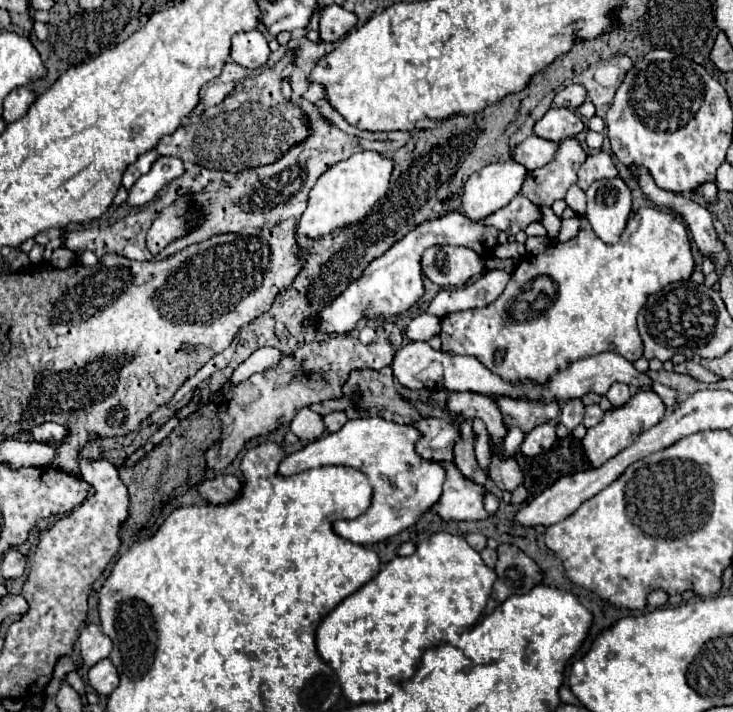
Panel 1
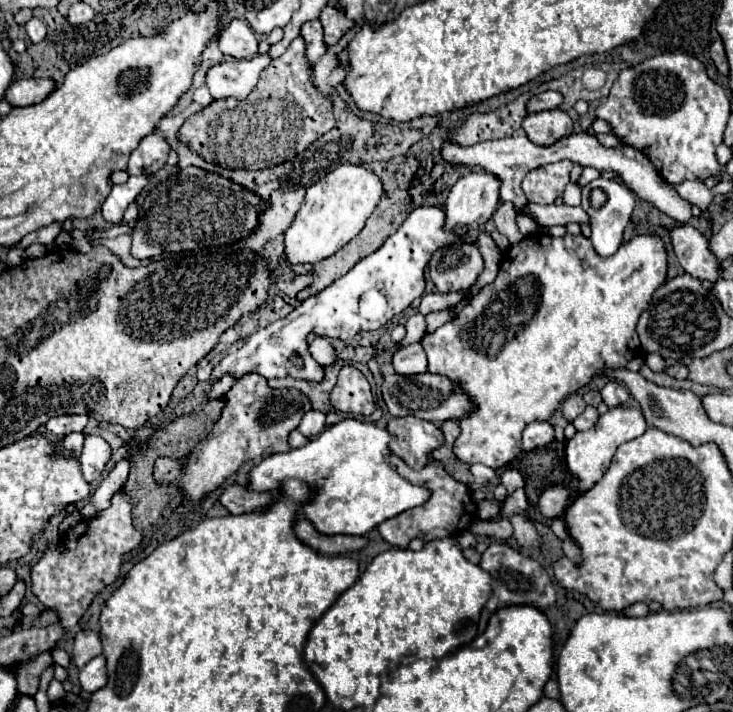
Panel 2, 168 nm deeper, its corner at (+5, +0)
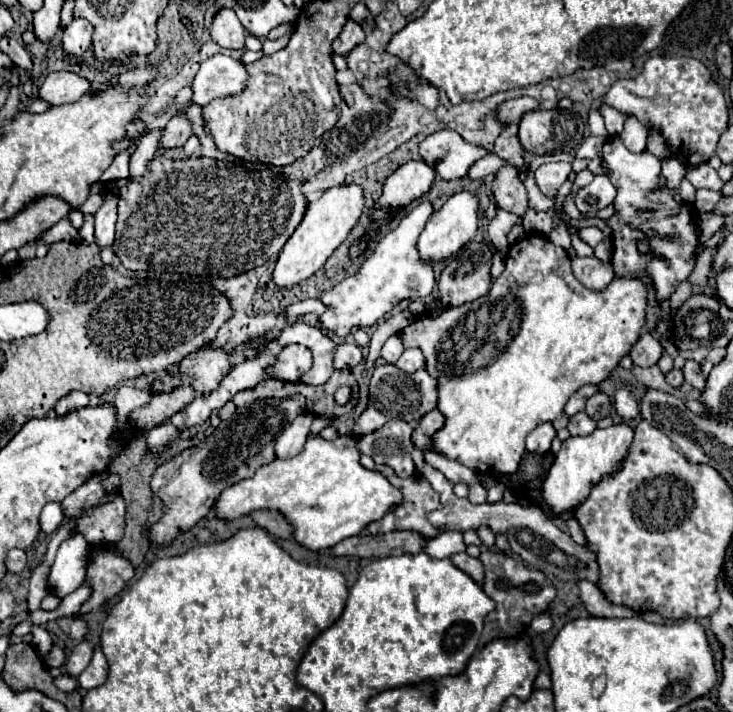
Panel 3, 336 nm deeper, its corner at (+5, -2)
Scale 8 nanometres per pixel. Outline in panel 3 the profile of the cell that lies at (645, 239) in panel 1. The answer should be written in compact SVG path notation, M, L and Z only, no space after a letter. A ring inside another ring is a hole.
M525 236L521 240L517 240L515 244L511 244L509 252L507 252L507 260L505 260L505 271L503 278L499 278L497 282L493 282L491 292L487 296L483 296L481 300L457 306L457 308L449 308L445 310L439 318L429 318L429 316L421 316L415 318L415 322L411 326L407 326L405 330L399 332L399 336L403 338L403 344L407 348L419 348L425 356L427 362L427 372L439 382L439 404L437 408L443 412L445 416L445 426L435 434L433 442L435 442L435 450L443 456L447 456L449 460L461 462L463 466L475 470L477 474L493 474L493 472L501 472L501 474L513 474L519 468L519 460L525 452L525 438L527 434L543 424L543 422L551 422L555 418L559 418L563 414L563 408L569 400L569 396L573 392L577 392L581 386L585 384L599 384L603 382L611 370L621 362L623 356L627 356L633 348L633 344L637 342L641 328L645 324L645 312L647 312L647 290L649 290L649 280L633 280L633 278L625 278L625 276L617 276L611 280L611 284L605 290L585 290L583 292L575 292L571 286L577 286L577 280L571 280L571 260L567 256L567 250L561 246L555 246L553 242L549 242L549 238L543 236Z

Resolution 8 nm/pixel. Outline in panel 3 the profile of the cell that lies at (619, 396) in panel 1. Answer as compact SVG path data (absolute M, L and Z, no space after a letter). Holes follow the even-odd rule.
M619 388L615 392L615 410L623 420L631 420L639 414L639 404L627 388Z

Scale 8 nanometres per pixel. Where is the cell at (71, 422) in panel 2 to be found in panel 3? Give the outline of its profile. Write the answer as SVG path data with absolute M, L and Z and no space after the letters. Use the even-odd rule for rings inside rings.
M71 392L71 394L67 394L65 398L61 398L57 402L55 414L65 416L65 414L69 414L69 412L73 412L77 408L85 408L85 406L89 406L89 396L83 394L83 392Z

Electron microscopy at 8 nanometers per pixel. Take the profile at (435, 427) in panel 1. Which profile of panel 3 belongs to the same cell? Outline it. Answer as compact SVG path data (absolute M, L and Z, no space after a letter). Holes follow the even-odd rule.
M389 420L389 424L385 424L381 430L361 436L359 450L361 454L371 456L377 464L389 464L397 472L397 476L413 476L413 428L415 426L405 420Z

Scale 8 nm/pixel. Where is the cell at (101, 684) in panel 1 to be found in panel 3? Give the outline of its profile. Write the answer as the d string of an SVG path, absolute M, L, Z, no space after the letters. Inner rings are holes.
M97 648L95 654L93 654L91 664L89 664L81 674L79 674L77 682L79 682L79 686L85 688L85 690L97 688L97 686L101 686L101 684L107 680L107 670L109 670L107 660L105 660L101 648Z

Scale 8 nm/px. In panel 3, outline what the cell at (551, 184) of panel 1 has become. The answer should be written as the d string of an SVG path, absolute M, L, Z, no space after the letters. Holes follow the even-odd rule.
M557 160L557 162L545 162L541 164L533 178L535 178L535 184L537 188L547 196L547 198L555 198L557 190L561 188L561 184L567 180L571 172L571 164L569 162L563 162L563 160Z

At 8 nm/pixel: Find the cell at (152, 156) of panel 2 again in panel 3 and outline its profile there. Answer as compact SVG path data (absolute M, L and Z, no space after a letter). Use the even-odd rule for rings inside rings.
M173 116L165 126L165 134L159 138L159 148L161 150L181 148L191 134L193 134L191 124L183 116Z

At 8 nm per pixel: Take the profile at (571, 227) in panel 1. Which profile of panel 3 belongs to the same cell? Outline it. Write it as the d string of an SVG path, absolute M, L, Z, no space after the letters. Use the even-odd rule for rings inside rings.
M591 226L591 228L583 228L583 230L579 230L579 238L581 238L585 244L589 244L589 246L595 248L605 236L603 236L603 232L601 232L599 228Z

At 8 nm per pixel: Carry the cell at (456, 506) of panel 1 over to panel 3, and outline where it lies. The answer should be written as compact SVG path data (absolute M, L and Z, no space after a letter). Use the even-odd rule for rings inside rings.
M365 454L361 456L361 464L363 464L365 468L369 468L369 470L381 472L395 488L399 488L399 490L403 492L403 502L405 502L405 504L397 506L393 512L389 512L387 516L383 516L381 520L371 522L371 524L367 526L367 530L369 530L373 536L375 536L375 534L387 534L387 532L393 532L393 530L415 530L415 532L419 532L425 540L431 540L431 538L435 538L435 536L439 534L439 530L433 528L433 524L429 524L427 514L433 512L433 510L437 510L437 508L441 508L441 500L439 500L437 492L431 488L431 484L429 484L423 476L415 474L415 476L411 476L411 478L399 478L399 476L393 472L393 468L389 468L387 464L375 464L373 458L371 458L371 456L365 456Z

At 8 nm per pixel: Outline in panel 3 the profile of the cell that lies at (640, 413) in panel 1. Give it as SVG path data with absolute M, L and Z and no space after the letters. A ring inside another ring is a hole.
M625 422L613 424L609 428L597 428L589 436L567 438L553 466L549 468L547 480L543 482L543 498L549 504L549 508L553 512L565 512L577 508L589 496L589 490L601 480L601 476L617 470L617 464L627 454L631 442L633 442L633 428Z

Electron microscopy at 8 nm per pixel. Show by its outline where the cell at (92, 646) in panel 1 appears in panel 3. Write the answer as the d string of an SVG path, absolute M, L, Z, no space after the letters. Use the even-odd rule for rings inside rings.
M89 640L79 642L79 644L71 650L71 654L69 654L69 658L67 658L67 672L69 672L69 676L77 678L77 676L89 666L89 660L93 658L93 652L95 652L95 646L93 646Z

